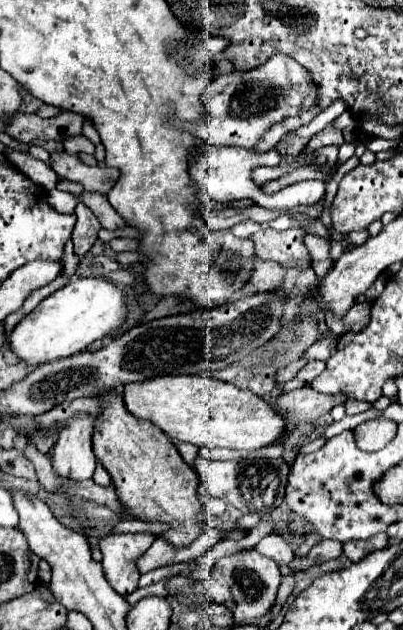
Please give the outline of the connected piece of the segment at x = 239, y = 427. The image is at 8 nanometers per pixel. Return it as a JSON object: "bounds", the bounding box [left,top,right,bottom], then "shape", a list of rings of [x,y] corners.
{"bounds":[123,375,287,451],"shape":[[[163,375],[145,383],[129,383],[125,385],[123,401],[129,413],[151,421],[173,441],[197,447],[253,451],[287,435],[285,415],[279,415],[263,397],[209,375]]]}

